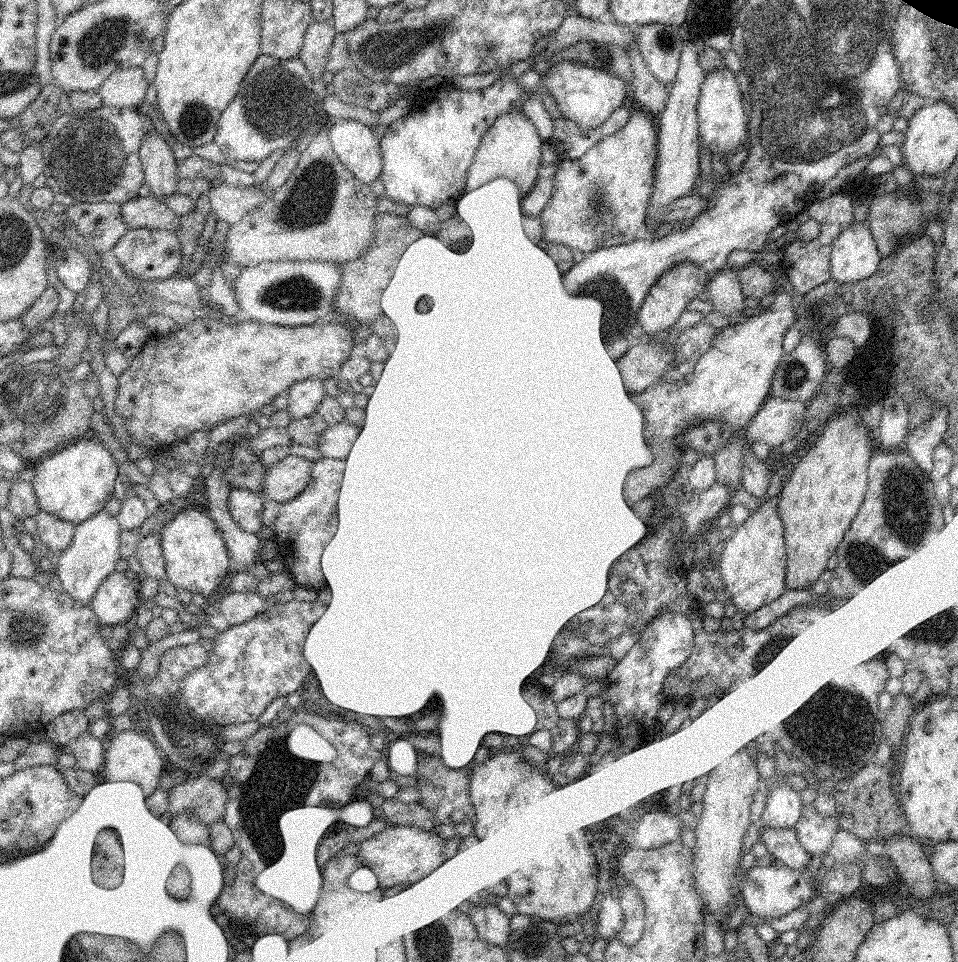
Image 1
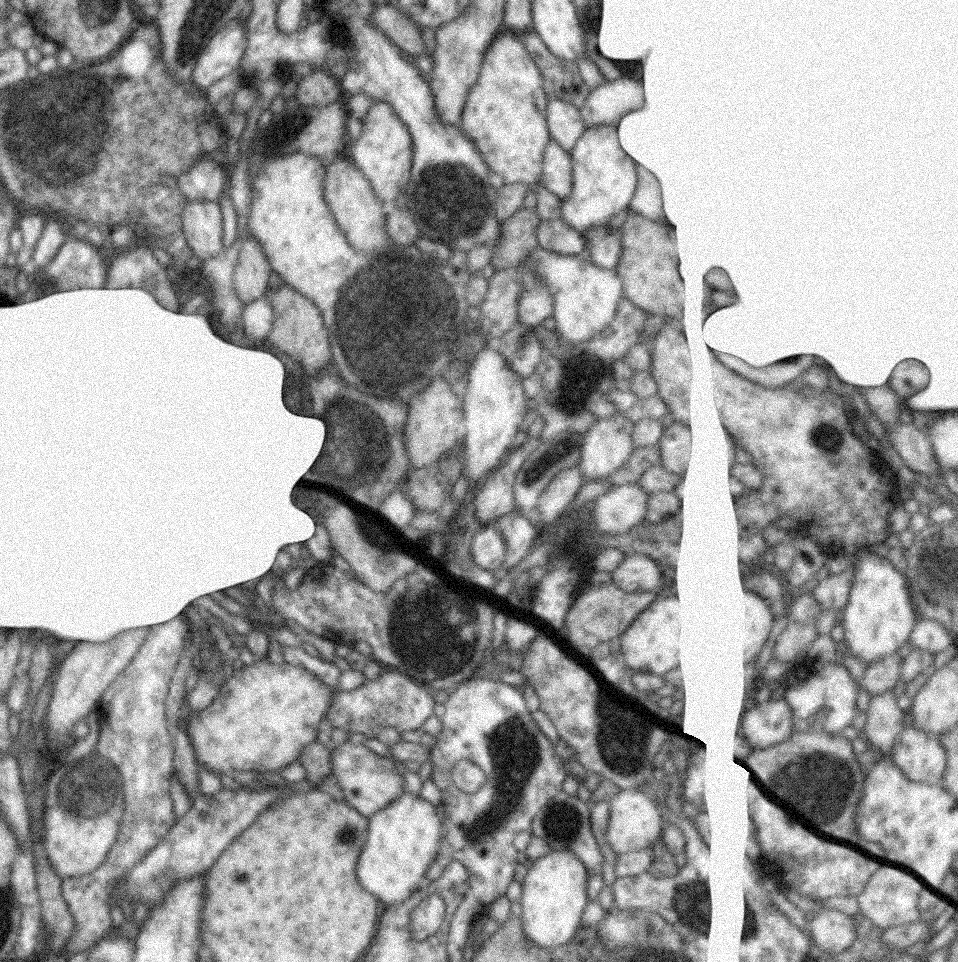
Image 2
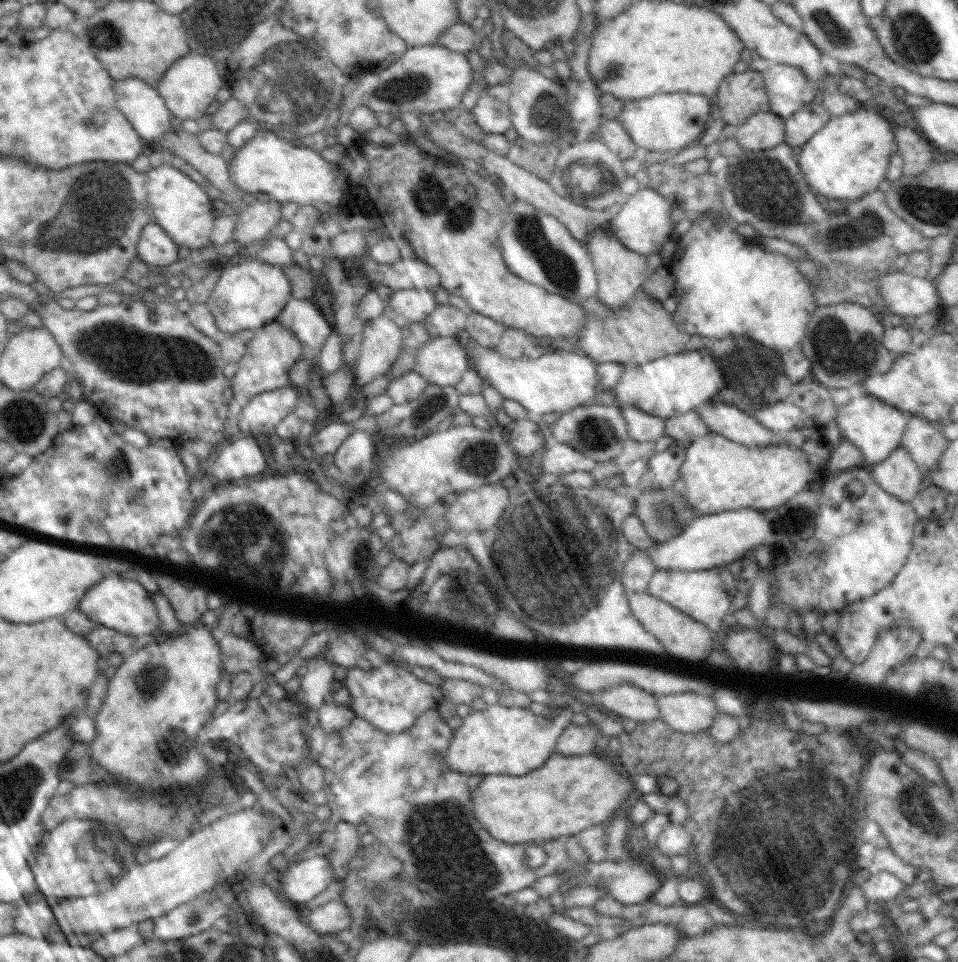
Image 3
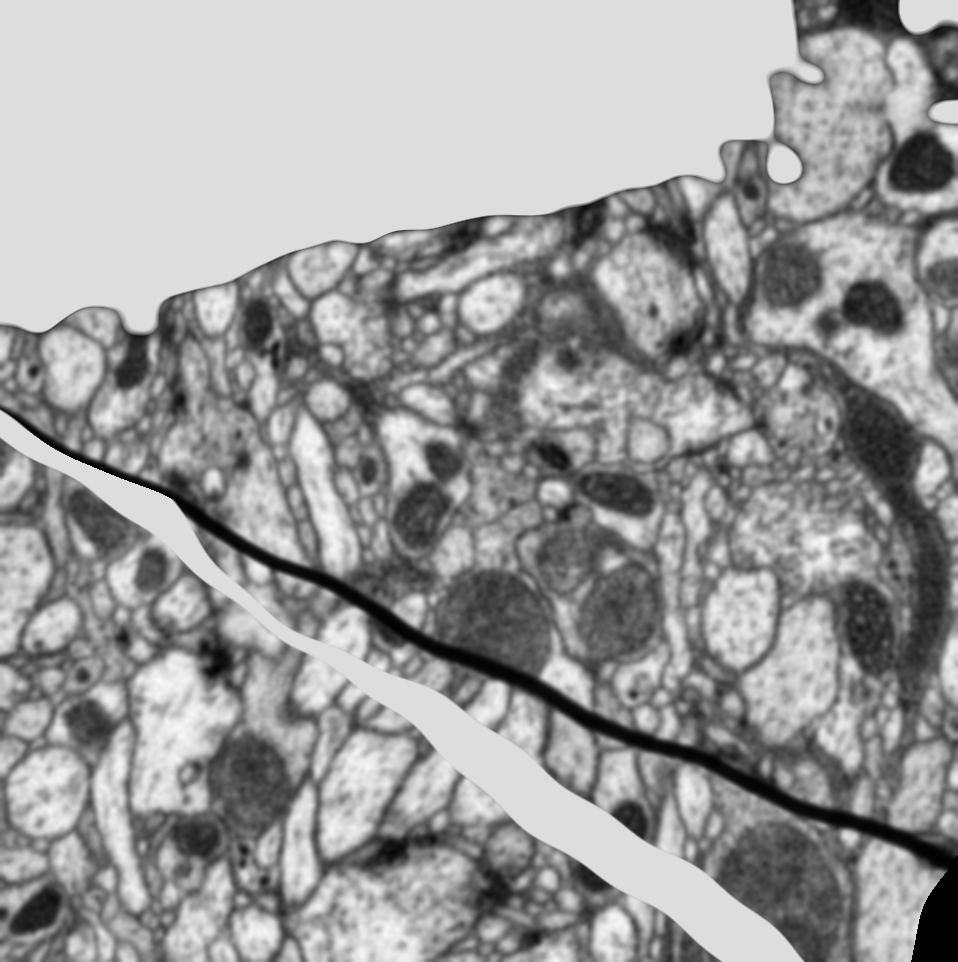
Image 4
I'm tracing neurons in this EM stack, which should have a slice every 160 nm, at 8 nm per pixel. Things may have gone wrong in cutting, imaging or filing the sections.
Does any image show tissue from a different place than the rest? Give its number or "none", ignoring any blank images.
none

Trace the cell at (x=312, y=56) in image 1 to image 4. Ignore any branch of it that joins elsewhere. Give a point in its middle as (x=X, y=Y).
(x=31, y=719)

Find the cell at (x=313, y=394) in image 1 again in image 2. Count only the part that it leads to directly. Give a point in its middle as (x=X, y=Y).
(x=679, y=451)

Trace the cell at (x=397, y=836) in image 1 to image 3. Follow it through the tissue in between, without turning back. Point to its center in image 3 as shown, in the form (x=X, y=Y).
(x=118, y=603)

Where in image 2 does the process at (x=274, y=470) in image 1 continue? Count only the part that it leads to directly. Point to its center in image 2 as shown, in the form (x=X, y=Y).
(x=619, y=510)

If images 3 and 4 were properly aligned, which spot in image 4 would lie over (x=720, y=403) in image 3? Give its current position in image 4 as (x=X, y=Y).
(x=290, y=754)

